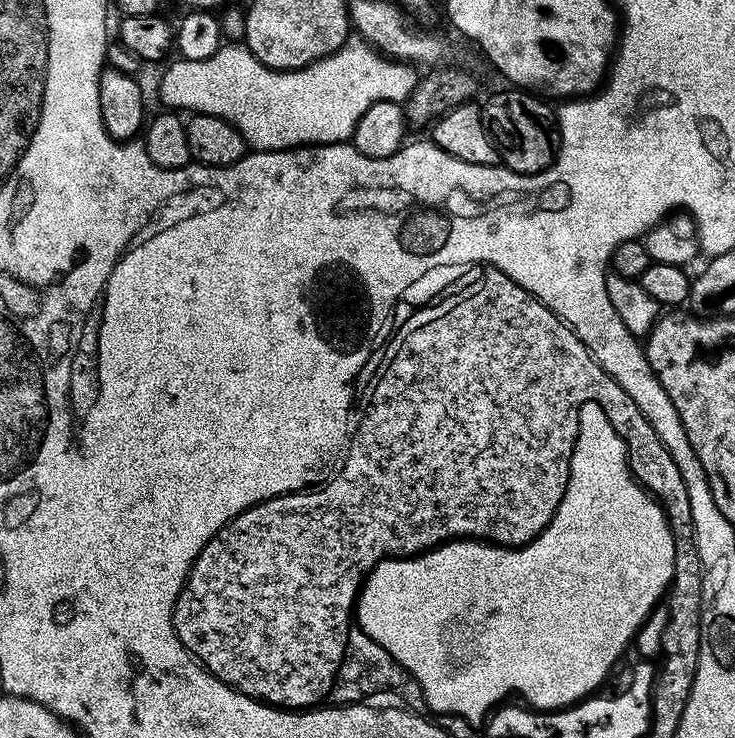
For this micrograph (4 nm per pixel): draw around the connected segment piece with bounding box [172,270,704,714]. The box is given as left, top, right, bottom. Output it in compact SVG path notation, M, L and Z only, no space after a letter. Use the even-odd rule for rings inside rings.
M497 270L497 271L490 271L490 272L488 272L488 279L487 279L487 280L486 280L486 281L485 281L485 284L484 284L484 288L482 288L482 289L480 289L480 292L477 292L477 293L476 293L476 296L474 296L474 297L473 297L473 298L472 298L472 299L471 299L471 300L468 300L468 301L466 301L466 303L465 303L465 304L461 304L461 306L459 306L459 307L458 307L458 308L456 308L456 311L452 311L452 312L450 312L450 313L449 313L449 314L448 314L448 316L445 316L445 318L444 318L444 320L436 320L436 324L428 324L428 328L418 328L418 330L417 330L417 332L412 332L412 333L410 333L410 335L408 335L408 340L402 340L402 348L403 348L403 351L402 351L402 352L401 352L401 354L400 354L400 357L399 357L399 359L397 359L397 360L395 360L395 361L394 361L394 362L393 362L393 363L392 363L392 364L391 364L391 365L390 365L390 371L389 371L389 372L388 372L388 376L384 376L384 380L380 380L380 388L376 388L376 396L372 396L372 409L371 409L371 410L369 410L369 412L368 412L368 413L366 413L366 415L365 415L365 416L362 416L362 417L359 417L359 420L358 420L358 423L357 423L357 424L360 424L360 425L358 425L358 426L357 426L357 428L356 428L356 425L355 425L355 428L354 428L354 431L353 431L353 432L352 432L352 433L351 433L351 436L350 436L350 443L349 443L349 444L348 444L348 445L347 445L347 448L346 448L346 455L345 455L345 456L344 456L344 457L343 457L343 460L342 460L342 463L341 463L341 464L340 464L340 465L339 465L339 468L338 468L338 471L337 471L337 472L336 472L336 473L335 473L335 475L333 475L333 476L332 476L332 477L331 477L331 479L329 479L329 480L328 480L328 481L327 481L327 483L325 483L325 484L324 484L324 485L323 485L323 486L320 486L320 487L317 487L317 488L316 488L316 489L315 489L315 490L305 490L305 491L302 491L302 492L294 492L294 493L291 493L291 494L289 494L289 495L287 495L287 496L277 496L277 497L276 497L276 499L274 499L274 500L266 500L266 501L264 501L264 503L263 503L263 504L256 504L256 505L254 505L254 507L252 507L252 508L247 508L247 509L246 509L246 510L245 510L245 511L244 511L244 513L242 513L242 515L240 515L240 516L235 516L235 517L234 517L234 519L233 519L233 520L232 520L232 521L231 521L231 522L230 522L230 523L229 523L229 524L227 524L227 526L225 526L225 527L223 527L223 528L221 528L221 529L220 529L220 531L219 531L219 532L217 532L217 533L216 533L216 535L215 535L215 536L213 536L213 537L212 537L212 540L211 540L211 542L209 542L209 543L208 543L208 545L207 545L207 546L206 546L206 547L205 547L205 548L204 548L204 549L203 549L203 550L201 550L201 551L200 551L200 552L199 552L199 553L198 553L198 554L197 554L197 555L196 555L196 561L194 561L194 563L193 563L193 564L192 564L192 568L191 568L191 570L189 570L189 572L188 572L188 577L187 577L187 578L186 578L186 582L185 582L185 583L184 583L184 588L183 588L183 589L182 589L182 590L181 590L181 591L180 591L180 597L179 597L179 598L177 598L177 600L176 600L176 605L175 605L175 606L174 606L174 610L173 610L173 611L172 611L172 625L173 625L173 626L174 626L174 630L175 630L175 631L176 631L176 633L177 633L177 634L178 634L178 638L179 638L179 639L180 639L180 641L181 641L181 642L182 642L182 646L183 646L183 647L184 647L184 649L186 649L186 650L187 650L187 651L188 651L188 652L190 652L190 653L192 653L192 655L193 655L193 656L195 656L195 657L196 657L196 659L197 659L197 660L199 660L199 661L200 661L200 663L201 663L201 664L203 664L203 665L204 665L204 667L205 667L205 668L207 668L207 669L208 669L208 673L210 673L210 674L211 674L211 675L212 675L212 676L216 676L216 677L217 677L217 678L219 678L219 680L221 680L221 681L222 681L222 682L223 682L223 683L224 683L224 684L229 684L229 685L230 685L230 687L232 687L232 688L234 688L234 689L236 689L236 691L237 691L237 692L241 692L241 693L242 693L242 694L243 694L243 696L248 696L248 697L249 697L249 698L251 698L251 699L252 699L252 700L258 700L258 701L261 701L261 702L263 702L263 703L265 703L265 704L271 704L271 705L273 705L273 706L275 706L275 707L277 707L277 708L282 708L282 709L285 709L285 710L308 710L308 709L311 709L311 708L312 708L312 707L313 707L313 706L316 706L316 705L319 705L319 704L320 704L320 703L321 703L321 701L323 701L323 700L320 700L320 699L322 699L322 698L323 698L323 696L324 696L324 695L326 695L326 694L327 694L327 692L328 692L328 691L330 691L330 690L331 690L331 688L332 688L332 700L331 700L331 703L332 703L332 704L333 704L333 705L336 705L336 706L347 706L347 705L349 705L349 704L359 704L359 703L361 703L361 702L364 702L364 701L367 701L367 700L368 700L368 699L369 699L369 698L368 698L368 697L367 697L367 696L388 696L388 695L392 695L392 696L397 696L397 698L398 698L398 699L400 699L400 700L401 700L401 701L400 701L400 700L397 700L397 701L399 701L399 703L400 703L400 704L401 704L401 705L403 705L403 707L404 707L404 708L405 708L405 709L407 709L407 711L410 711L410 712L414 712L414 713L417 713L417 714L420 714L420 713L423 713L423 712L424 712L424 711L425 711L425 708L426 708L426 705L425 705L425 703L424 703L424 695L423 695L423 694L422 694L422 686L418 686L418 682L417 682L417 681L416 681L416 679L414 679L414 678L413 678L413 677L412 677L412 675L410 675L410 674L409 674L409 672L408 672L408 671L407 671L407 670L405 670L405 668L404 668L404 667L403 667L403 666L401 666L401 665L400 665L400 663L399 663L399 662L397 662L397 661L396 661L396 659L394 659L394 657L393 657L393 656L391 656L391 655L390 655L390 654L389 654L389 652L387 652L387 651L386 651L386 650L382 650L382 646L377 646L377 647L376 647L376 648L347 648L347 649L346 649L346 650L345 650L345 652L343 652L343 653L342 653L342 655L341 655L341 656L340 656L340 657L336 657L336 656L333 656L333 655L332 655L332 654L331 654L331 653L322 653L322 652L321 652L321 651L320 651L320 650L319 650L319 649L318 649L318 648L312 648L312 588L316 588L316 628L318 628L318 624L319 624L319 623L320 623L320 628L318 628L318 630L322 630L322 622L319 622L319 621L318 621L318 592L320 592L320 584L336 584L336 606L348 606L348 600L352 600L352 592L356 592L356 582L357 582L357 580L358 580L358 579L359 579L359 576L360 576L360 574L361 574L361 572L362 572L362 571L363 571L363 568L368 568L368 565L369 565L369 564L372 564L372 561L374 561L374 560L376 560L376 557L378 557L378 556L383 556L383 554L384 554L384 553L387 553L387 554L388 554L388 555L390 555L390 556L392 556L392 557L393 557L393 558L405 558L405 557L411 557L411 556L414 556L414 555L417 555L417 554L419 554L419 553L422 553L422 552L426 552L426 551L428 551L428 549L430 549L430 548L435 548L435 547L436 547L436 545L437 545L437 544L446 544L446 543L448 543L448 541L450 541L450 540L462 540L462 539L465 539L465 538L467 538L467 539L469 539L469 540L483 540L483 541L485 541L485 542L487 542L487 543L489 543L489 544L491 544L491 545L493 545L493 546L499 546L499 547L502 547L502 548L520 548L520 547L521 547L521 546L523 546L523 545L524 545L524 544L529 544L529 543L530 543L530 542L531 542L531 541L532 541L532 540L533 540L533 538L535 538L535 536L537 536L537 535L538 535L538 534L542 534L542 530L546 530L546 526L547 526L547 525L548 525L548 524L549 524L549 522L550 522L550 521L551 521L551 520L552 520L552 519L553 519L553 518L554 518L554 514L555 514L555 513L556 513L556 511L557 511L557 510L558 510L558 506L559 506L559 505L560 505L560 503L561 503L561 502L562 502L562 498L563 498L563 497L564 497L564 487L566 487L566 485L567 485L567 484L568 484L568 465L569 465L569 464L571 464L571 463L572 463L572 451L573 451L573 450L574 450L574 446L575 446L575 445L576 445L576 436L577 436L577 435L578 435L578 414L579 414L579 413L580 413L580 408L581 408L581 407L582 407L582 405L584 405L584 404L585 404L585 403L586 403L586 402L590 402L590 401L591 401L591 400L593 400L593 402L594 402L594 403L596 403L596 404L602 404L602 405L603 405L603 406L604 406L604 409L605 409L605 410L606 410L606 418L610 418L610 426L611 426L611 427L612 427L612 432L613 432L613 433L614 433L614 435L615 435L615 436L617 436L617 437L618 437L618 438L622 438L622 442L623 442L623 443L624 443L624 444L625 444L625 445L626 445L626 446L627 446L627 447L628 447L628 468L629 468L629 470L631 470L631 472L632 472L632 476L633 476L633 478L635 478L635 480L636 480L636 481L638 481L638 482L639 482L639 484L641 484L641 486L642 486L642 487L643 487L643 488L646 488L646 489L648 489L648 491L649 491L649 492L651 492L651 493L652 493L652 495L653 495L653 496L655 496L655 497L656 497L656 499L657 499L657 500L659 500L659 501L660 501L660 503L661 503L661 505L662 505L662 507L663 507L663 509L664 509L664 516L665 516L665 517L666 517L666 518L667 518L667 519L668 519L668 525L669 525L669 526L670 526L670 530L671 530L671 531L672 531L672 537L673 537L673 538L674 538L674 574L673 574L673 575L672 575L672 582L671 582L671 586L672 586L672 589L671 589L671 590L670 590L670 602L671 602L671 603L672 603L672 624L668 624L668 636L664 636L664 648L663 648L663 649L662 649L662 651L660 651L660 652L659 652L659 655L658 655L658 658L666 658L666 664L668 664L668 658L672 658L672 644L674 644L674 642L688 642L688 640L690 640L690 642L692 642L692 638L696 638L696 640L697 640L697 641L698 641L698 642L699 642L699 643L701 643L701 642L702 642L702 578L703 578L703 577L704 577L704 571L703 571L703 570L702 570L702 566L701 566L701 565L700 565L700 555L699 555L699 554L698 554L698 550L697 550L697 549L696 549L696 531L695 531L695 530L694 530L694 514L693 514L693 512L691 512L691 511L690 511L690 494L686 494L686 482L682 482L682 470L678 470L678 462L674 462L674 458L670 458L670 450L666 450L666 446L662 446L662 438L658 438L658 434L657 434L657 433L656 433L656 431L655 431L655 430L654 430L654 426L650 426L650 422L646 422L646 414L642 414L642 410L638 410L638 406L634 406L634 398L630 398L630 394L626 394L626 390L622 390L622 386L618 386L618 382L614 382L614 378L610 378L610 374L606 374L606 373L605 373L605 372L604 372L604 371L603 371L603 370L602 370L602 366L598 366L598 362L594 362L594 358L593 358L593 357L592 357L592 355L591 355L591 354L590 354L590 353L589 353L589 352L588 352L588 351L587 351L587 350L586 350L586 346L585 346L585 345L584 345L584 343L582 343L582 342L581 342L581 341L580 341L580 339L578 339L578 337L577 337L577 336L575 336L575 334L573 334L573 333L572 333L572 330L571 330L571 328L569 328L569 327L568 327L568 325L566 325L566 324L564 324L564 323L563 323L563 322L561 322L561 320L559 320L559 319L558 319L558 317L557 317L557 316L555 316L555 315L554 315L554 313L552 313L552 311L550 311L550 309L548 309L548 308L547 308L547 306L545 306L545 304L543 304L543 303L542 303L542 301L541 301L541 300L540 300L540 299L538 299L538 297L537 297L537 296L531 296L531 295L530 295L530 294L529 294L529 292L527 292L527 290L526 290L526 289L524 289L524 288L523 288L523 287L522 287L522 286L518 286L518 282L514 282L514 280L513 280L513 279L511 279L511 278L509 278L509 277L508 277L508 275L506 275L506 273L504 273L504 272L502 272L502 271L500 271L500 270ZM692 624L697 624L697 625L698 625L698 627L696 627L696 632L694 632L694 636L690 636L690 638L688 638L688 640L686 640L686 638L684 638L684 634L686 634L686 630L688 630L688 628L692 628Z

